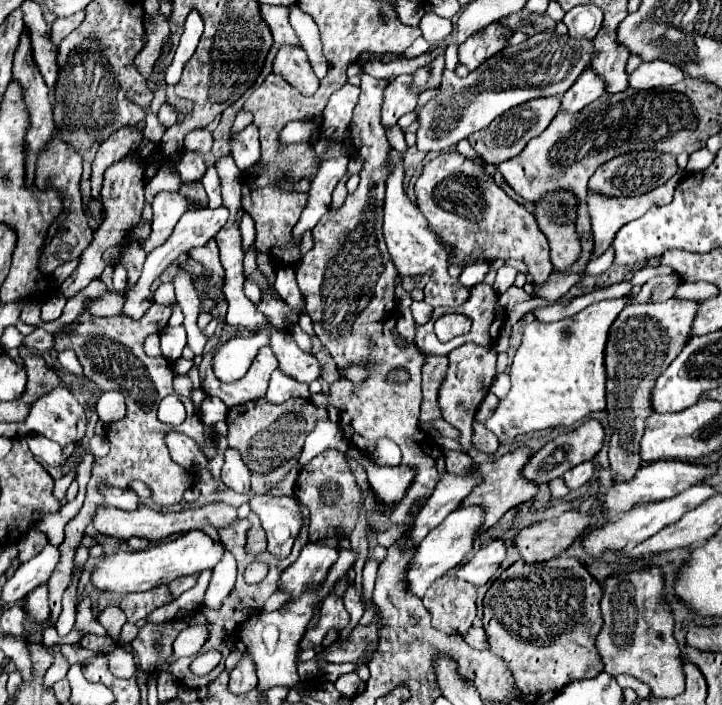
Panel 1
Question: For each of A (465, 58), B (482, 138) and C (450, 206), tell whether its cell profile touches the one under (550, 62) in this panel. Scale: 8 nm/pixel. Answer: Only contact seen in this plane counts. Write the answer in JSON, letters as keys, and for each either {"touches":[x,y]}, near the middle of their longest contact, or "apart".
{"A":{"touches":[487,59]},"B":{"touches":[509,110]},"C":{"touches":[446,150]}}

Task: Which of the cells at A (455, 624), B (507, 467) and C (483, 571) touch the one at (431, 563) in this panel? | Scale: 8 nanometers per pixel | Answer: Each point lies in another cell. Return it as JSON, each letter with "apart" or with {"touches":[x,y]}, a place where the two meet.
{"A":{"touches":[432,583]},"B":{"touches":[485,512]},"C":{"touches":[467,558]}}

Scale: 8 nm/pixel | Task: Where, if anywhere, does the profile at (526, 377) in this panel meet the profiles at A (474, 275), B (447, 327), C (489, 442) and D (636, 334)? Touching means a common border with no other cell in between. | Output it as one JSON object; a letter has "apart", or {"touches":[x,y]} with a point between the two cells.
{"A":"apart","B":"apart","C":{"touches":[493,433]},"D":{"touches":[604,355]}}

